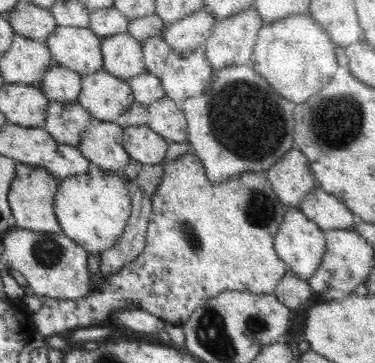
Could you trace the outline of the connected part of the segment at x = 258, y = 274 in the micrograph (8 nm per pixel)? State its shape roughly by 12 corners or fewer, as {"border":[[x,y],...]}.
{"border":[[166,164],[144,250],[68,300],[47,338],[142,308],[182,326],[220,292],[273,294],[286,208],[264,172]]}

